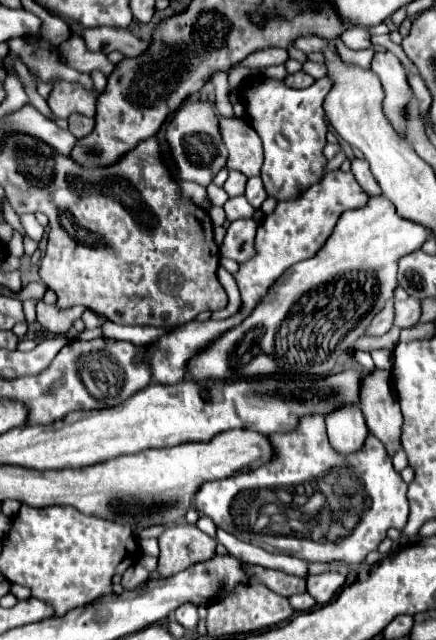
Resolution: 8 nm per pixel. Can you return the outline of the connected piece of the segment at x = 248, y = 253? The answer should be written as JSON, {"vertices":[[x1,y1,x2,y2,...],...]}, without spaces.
{"vertices":[[254,219,232,221,226,231,226,237,220,245,220,257,234,259,236,263,246,263,246,259,252,259,256,227,258,227,258,223]]}

